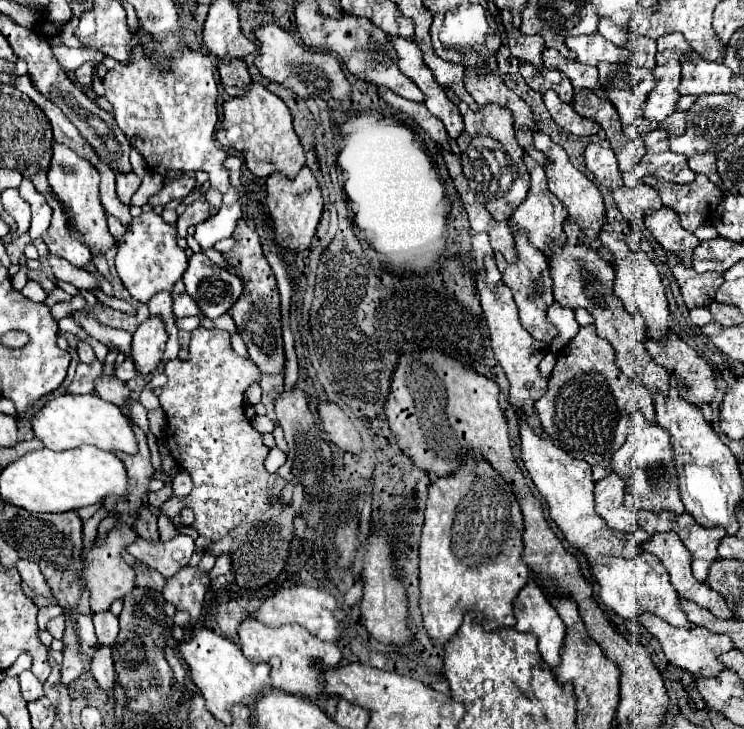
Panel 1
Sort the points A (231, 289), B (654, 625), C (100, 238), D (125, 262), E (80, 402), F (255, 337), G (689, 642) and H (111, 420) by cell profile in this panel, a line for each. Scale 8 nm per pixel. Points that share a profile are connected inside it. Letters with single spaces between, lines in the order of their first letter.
A
B G
C
D
E H
F

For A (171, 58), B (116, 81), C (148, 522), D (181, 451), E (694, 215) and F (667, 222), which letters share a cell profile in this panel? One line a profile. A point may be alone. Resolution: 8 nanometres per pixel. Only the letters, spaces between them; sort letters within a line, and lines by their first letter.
A B
C
D
E
F

